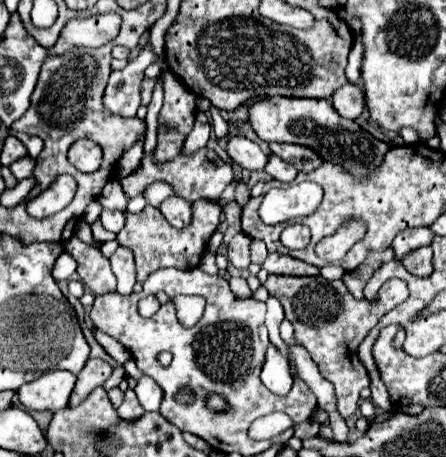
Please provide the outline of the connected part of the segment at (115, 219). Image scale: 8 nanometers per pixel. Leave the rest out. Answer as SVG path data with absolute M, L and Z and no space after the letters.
M104 209L102 215L100 215L100 221L102 221L102 225L108 231L118 233L124 227L124 223L126 223L126 215L122 211L108 211L108 209Z

